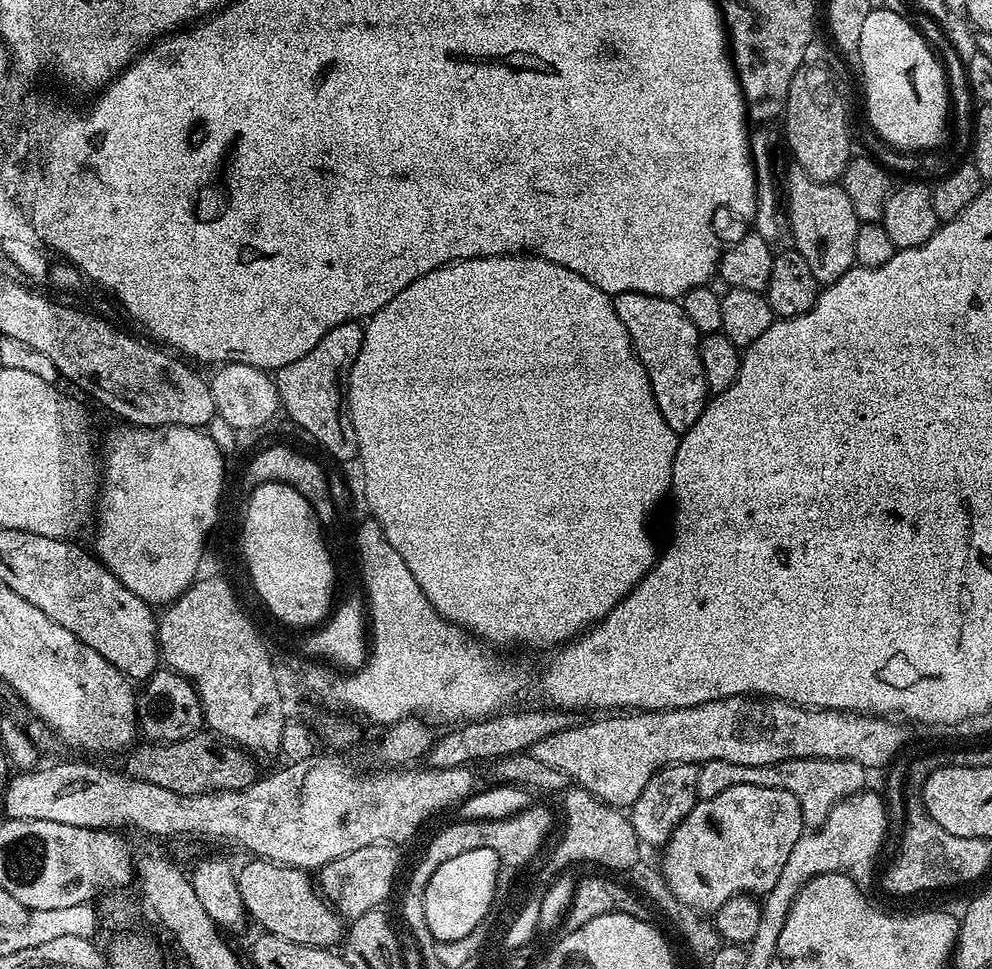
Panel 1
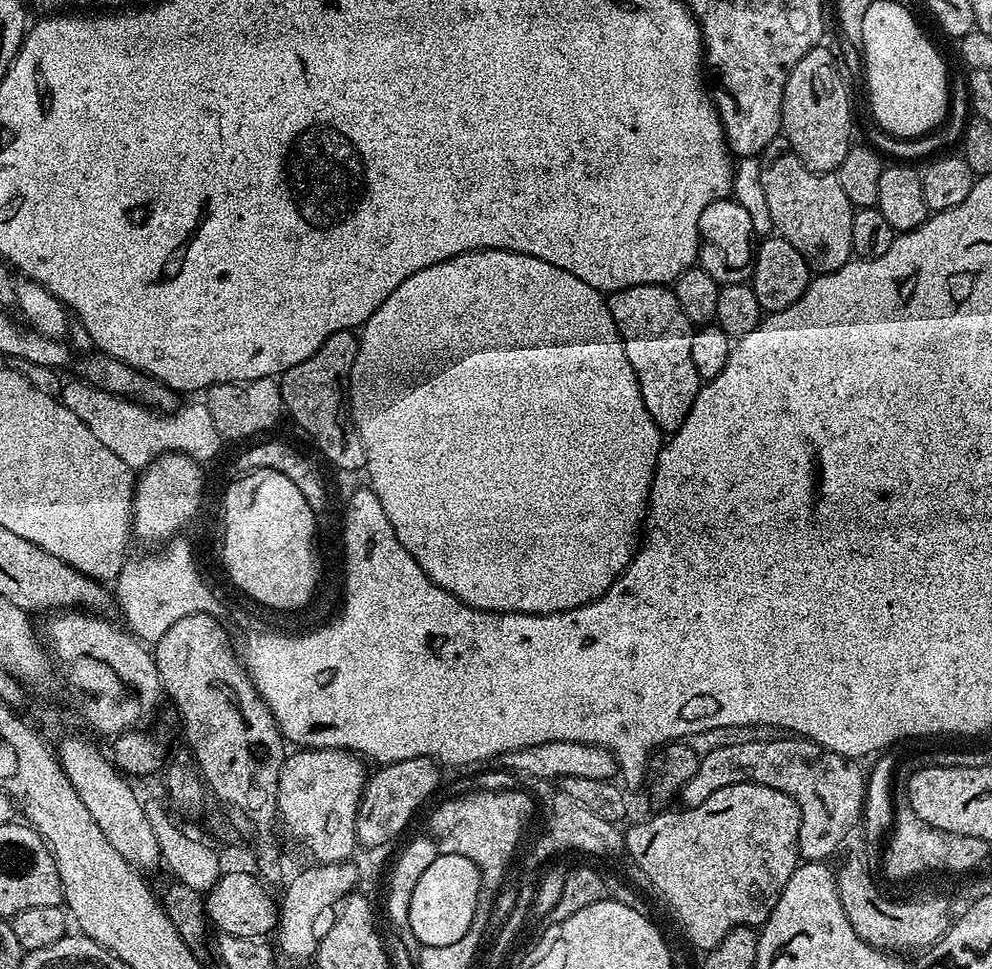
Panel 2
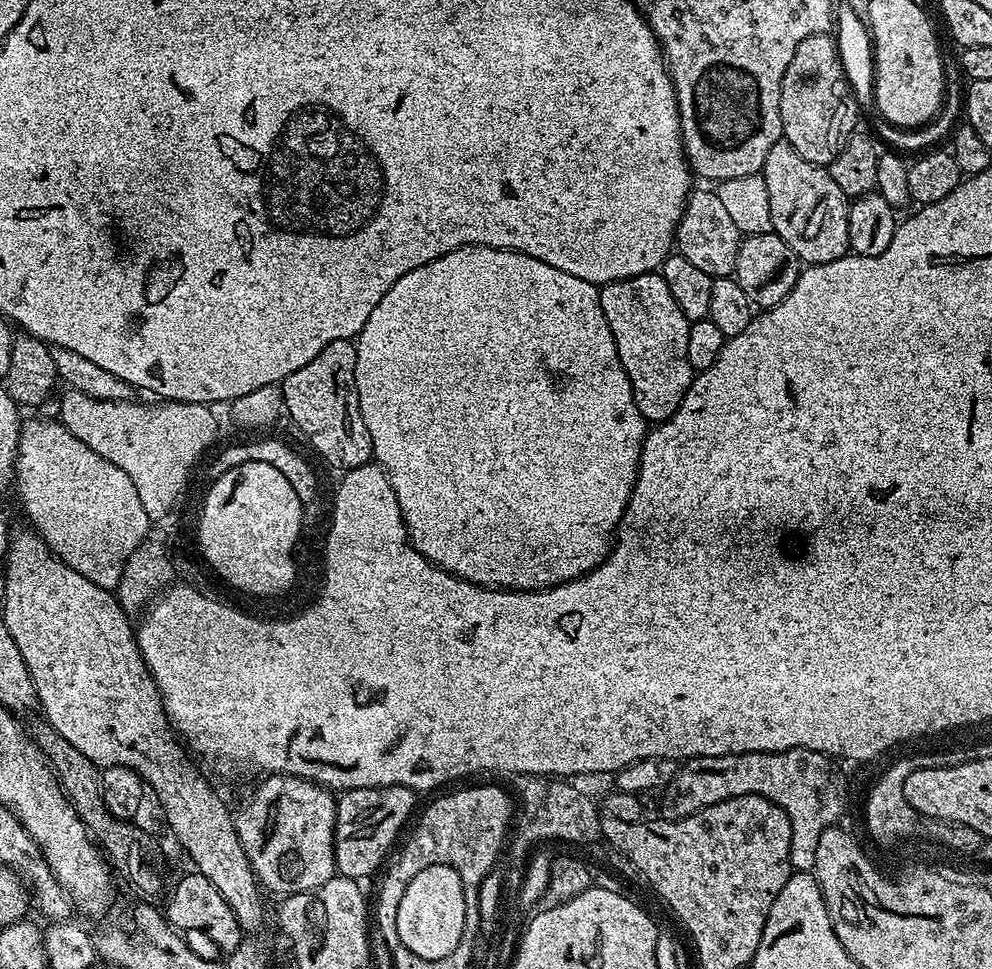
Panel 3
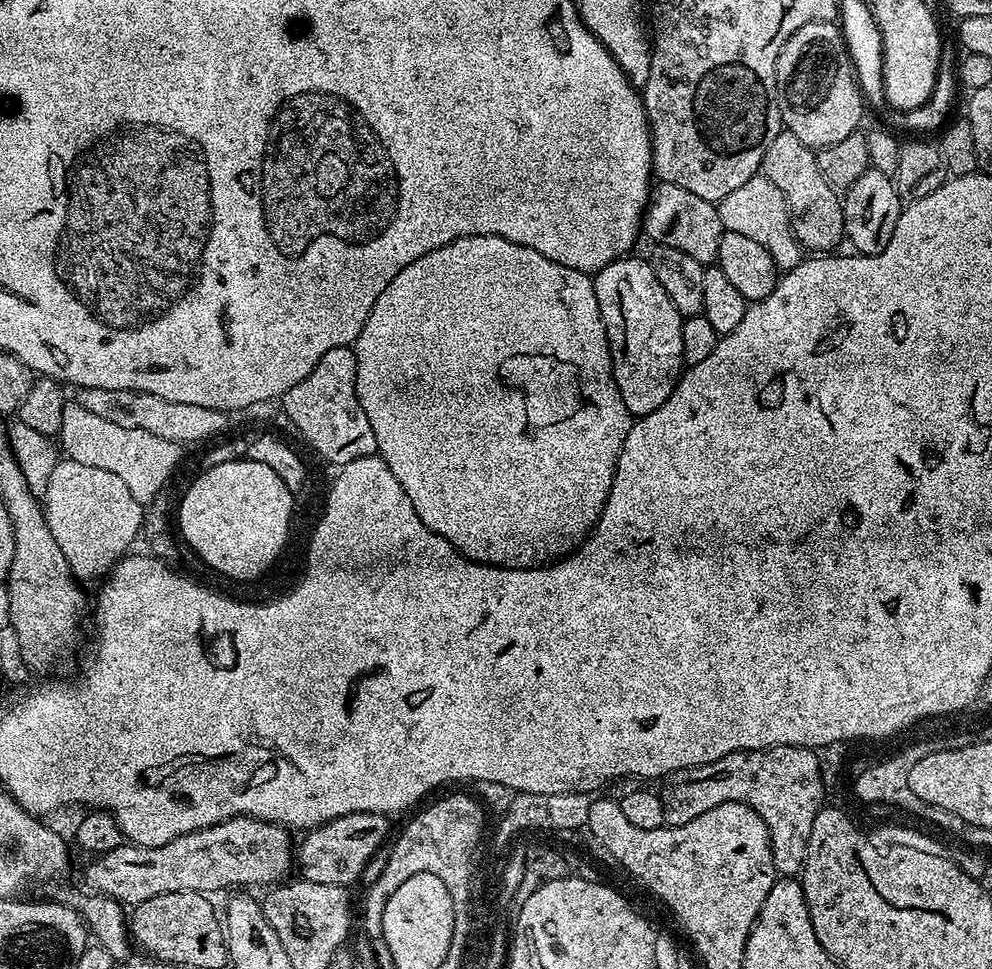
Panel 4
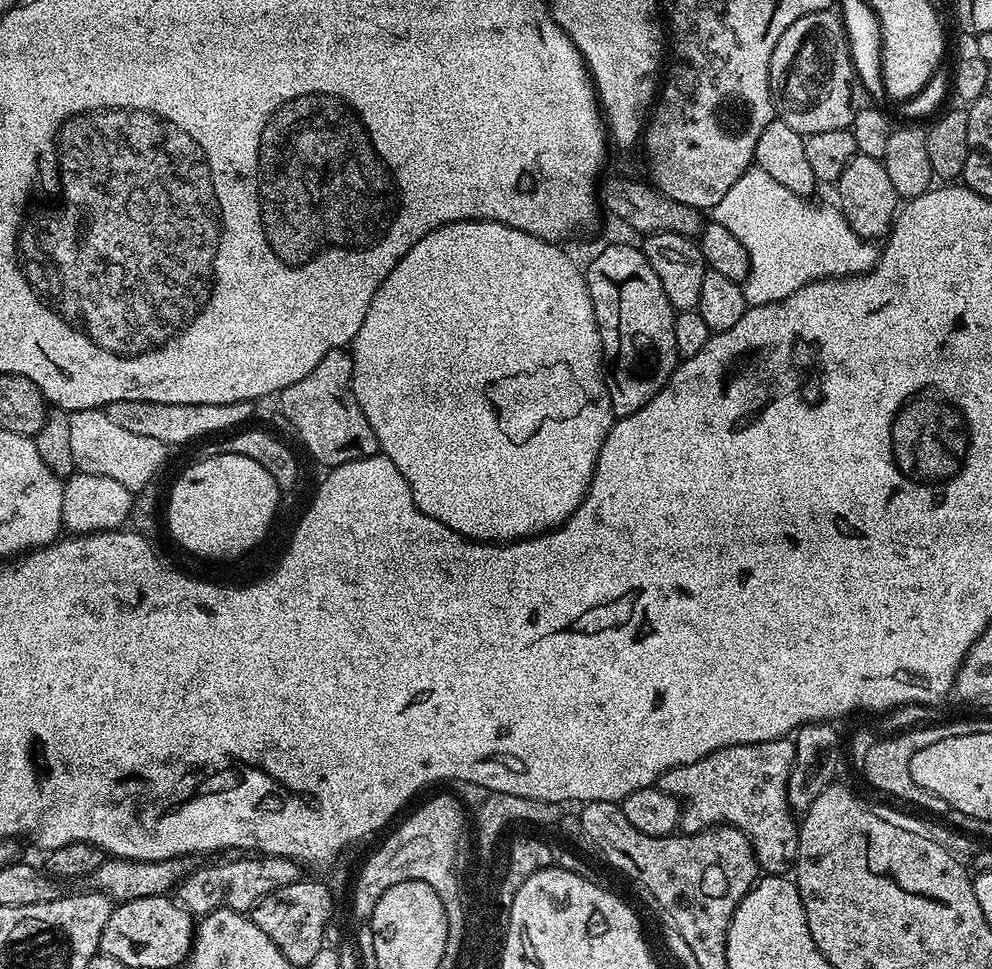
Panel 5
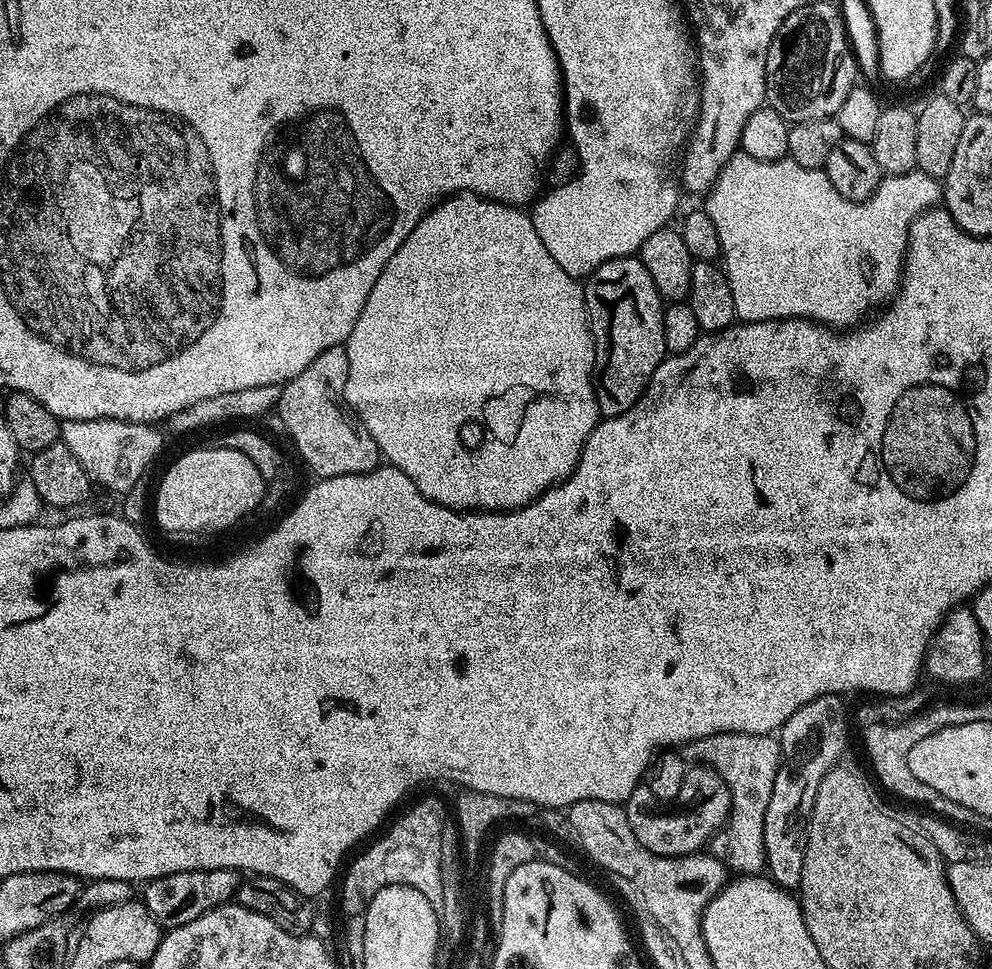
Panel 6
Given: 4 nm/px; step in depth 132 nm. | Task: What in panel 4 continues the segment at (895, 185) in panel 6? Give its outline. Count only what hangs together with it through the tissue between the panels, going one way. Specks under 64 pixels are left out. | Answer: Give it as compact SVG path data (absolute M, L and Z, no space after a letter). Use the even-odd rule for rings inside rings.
M764 175L752 176L750 182L726 194L726 198L719 200L718 207L725 229L734 234L746 234L746 238L754 238L754 242L766 246L777 269L787 270L800 263L802 249L792 232L792 220L788 217L782 190L778 190L778 186L774 186L774 182L770 182Z

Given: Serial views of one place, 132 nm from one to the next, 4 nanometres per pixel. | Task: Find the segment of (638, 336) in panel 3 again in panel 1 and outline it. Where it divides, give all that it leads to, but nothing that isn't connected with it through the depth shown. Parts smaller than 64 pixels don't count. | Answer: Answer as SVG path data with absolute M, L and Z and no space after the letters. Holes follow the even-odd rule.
M623 292L613 296L612 301L618 318L622 318L630 334L636 356L650 378L652 393L658 402L658 410L662 410L662 418L666 418L666 426L677 434L683 434L698 422L698 418L702 418L704 405L710 399L700 357L702 334L694 322L686 318L683 303L676 300Z

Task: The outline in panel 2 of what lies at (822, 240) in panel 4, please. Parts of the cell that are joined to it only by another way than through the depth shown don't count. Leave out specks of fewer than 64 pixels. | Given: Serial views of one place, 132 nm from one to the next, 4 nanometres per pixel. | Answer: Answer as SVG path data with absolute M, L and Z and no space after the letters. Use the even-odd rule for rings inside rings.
M794 154L780 156L777 160L765 163L762 167L762 191L766 193L766 207L770 209L772 227L802 258L806 258L809 269L813 273L823 274L833 272L853 259L852 239L850 238L850 226L852 225L852 213L854 211L850 198L842 191L842 186L835 175L822 172L812 172Z

